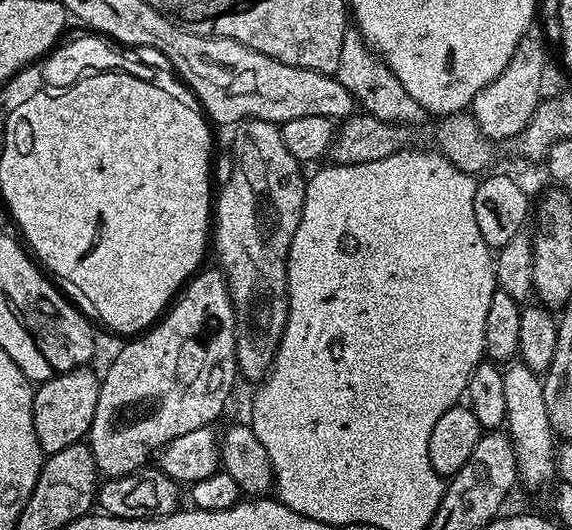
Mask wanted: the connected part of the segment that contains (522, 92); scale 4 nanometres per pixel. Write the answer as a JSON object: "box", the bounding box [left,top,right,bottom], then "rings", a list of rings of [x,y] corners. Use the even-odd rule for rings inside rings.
{"box":[469,34,547,142],"rings":[[[534,34],[524,36],[509,66],[505,66],[505,70],[501,70],[501,74],[497,74],[497,78],[493,78],[493,82],[489,82],[489,86],[485,86],[485,90],[478,92],[471,100],[469,105],[471,115],[474,116],[480,130],[493,142],[519,137],[525,130],[529,118],[533,118],[544,95],[543,67],[547,64],[547,56],[543,53],[544,41],[536,36]]]}

